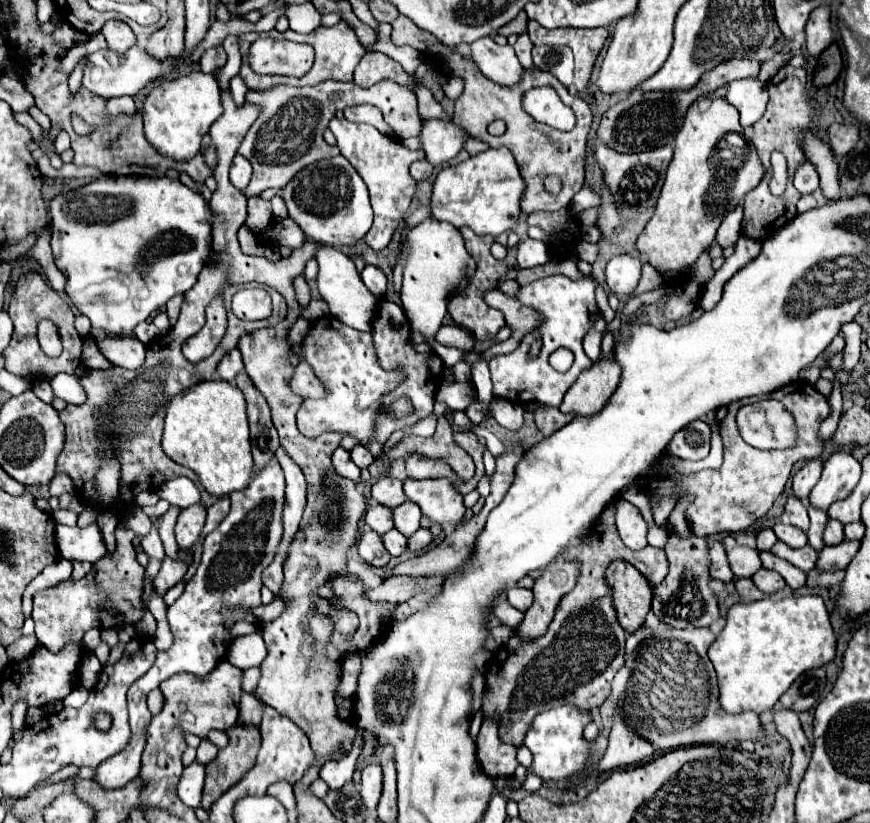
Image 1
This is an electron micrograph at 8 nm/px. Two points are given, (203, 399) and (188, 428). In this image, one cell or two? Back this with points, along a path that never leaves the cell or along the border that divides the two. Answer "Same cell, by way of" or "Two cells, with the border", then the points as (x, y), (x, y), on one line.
Same cell, by way of (194, 414)

